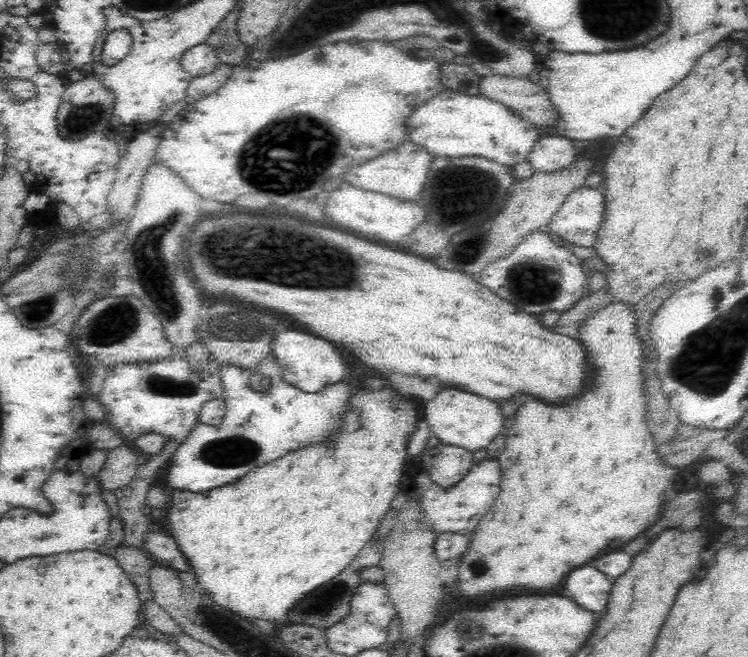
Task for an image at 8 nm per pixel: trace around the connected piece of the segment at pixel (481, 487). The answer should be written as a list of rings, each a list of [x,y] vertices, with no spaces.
[[[484,460],[480,464],[474,464],[470,474],[464,476],[462,482],[456,486],[444,490],[438,486],[420,464],[404,470],[399,484],[400,493],[408,496],[408,499],[418,499],[420,509],[422,509],[422,521],[430,523],[436,533],[453,532],[468,534],[470,530],[476,528],[480,518],[492,508],[498,490],[500,490],[500,470],[498,462],[494,460]]]

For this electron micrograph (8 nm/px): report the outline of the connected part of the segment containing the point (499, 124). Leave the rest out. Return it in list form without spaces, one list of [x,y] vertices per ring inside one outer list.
[[[442,92],[424,106],[418,106],[407,122],[409,140],[423,146],[434,158],[482,157],[510,168],[527,162],[534,144],[547,133],[526,118],[514,116],[500,102],[454,92]]]

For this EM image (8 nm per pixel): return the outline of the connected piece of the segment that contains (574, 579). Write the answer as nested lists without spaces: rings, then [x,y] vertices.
[[[584,566],[568,574],[564,590],[574,598],[574,602],[584,606],[586,610],[600,612],[606,610],[612,580],[608,580],[606,574],[602,574],[598,568]]]

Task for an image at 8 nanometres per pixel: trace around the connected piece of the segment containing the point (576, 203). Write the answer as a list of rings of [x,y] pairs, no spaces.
[[[597,181],[570,191],[562,206],[550,219],[547,231],[562,236],[562,240],[576,244],[582,253],[593,248],[598,238],[598,226],[605,213],[604,190]]]

